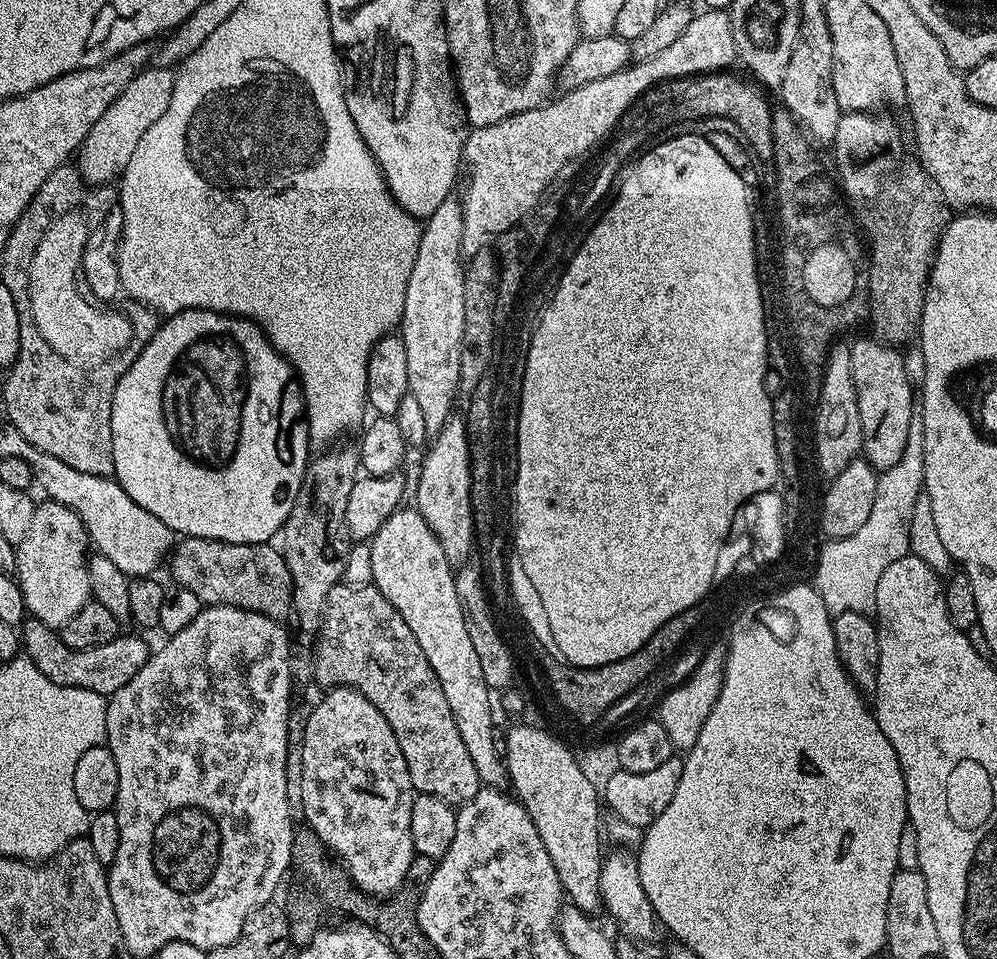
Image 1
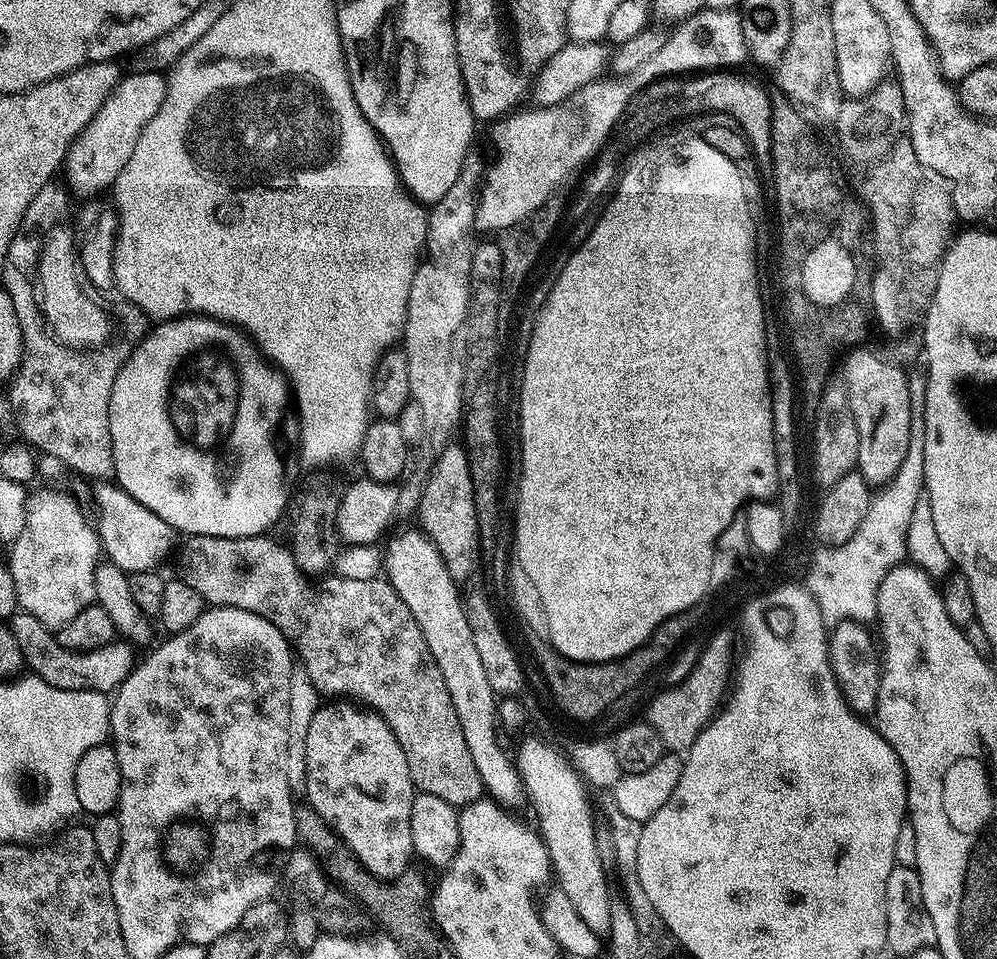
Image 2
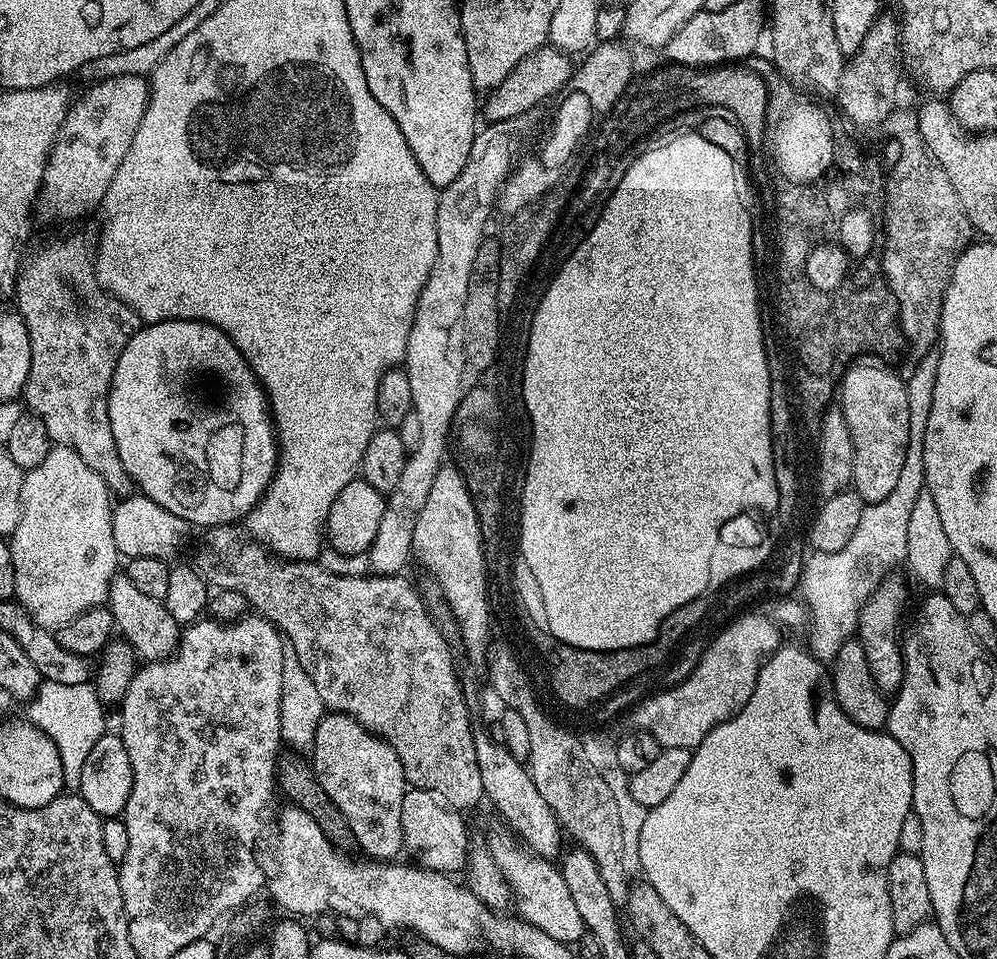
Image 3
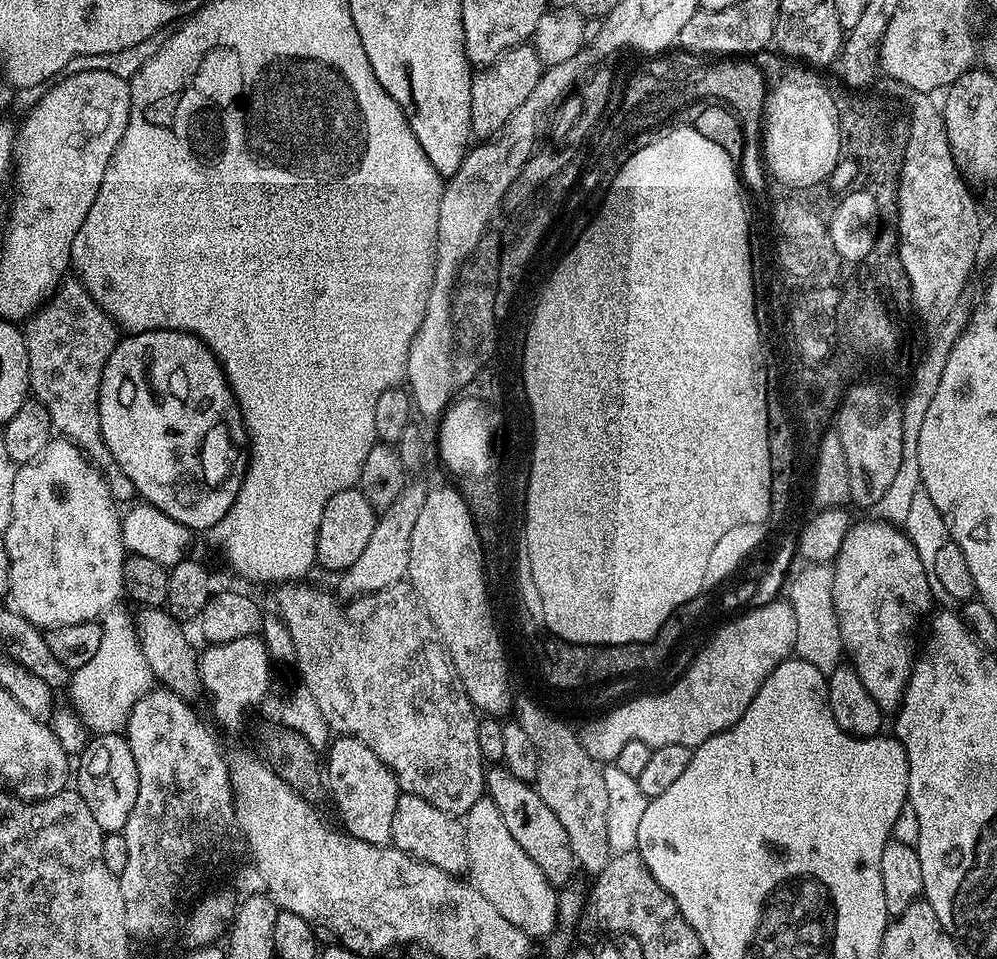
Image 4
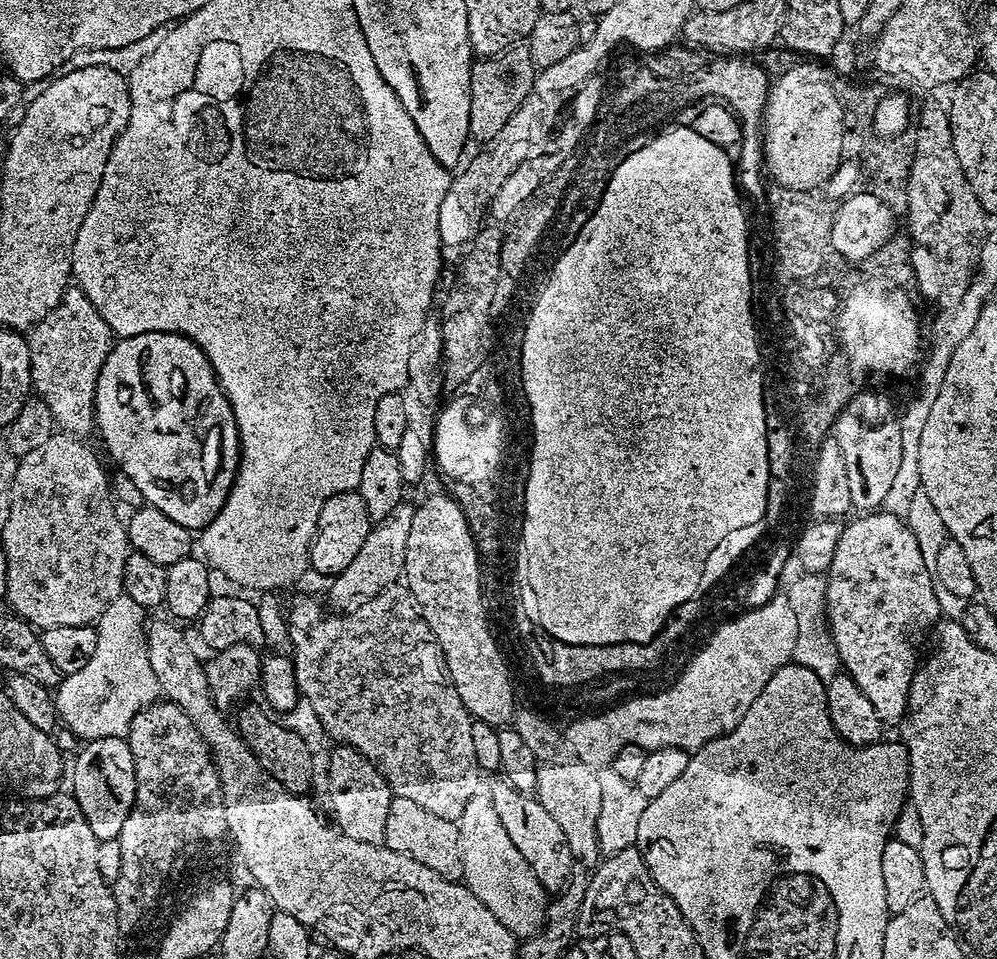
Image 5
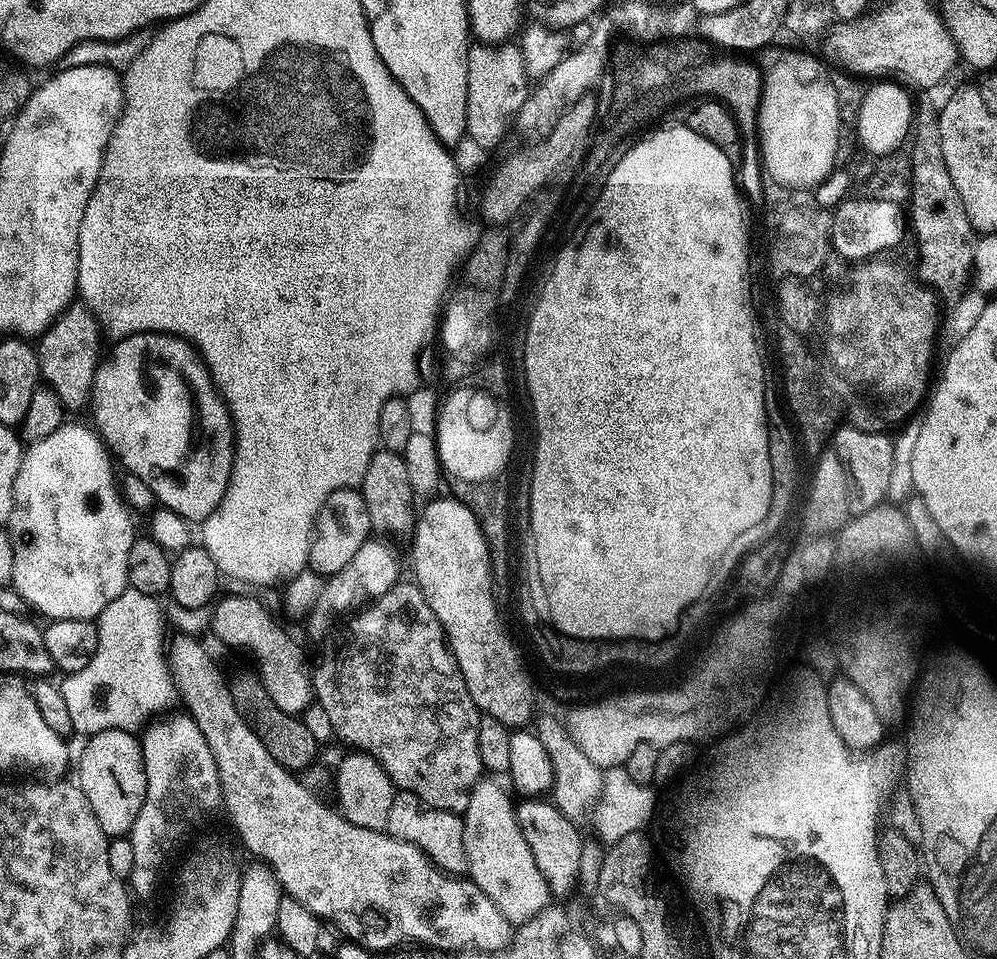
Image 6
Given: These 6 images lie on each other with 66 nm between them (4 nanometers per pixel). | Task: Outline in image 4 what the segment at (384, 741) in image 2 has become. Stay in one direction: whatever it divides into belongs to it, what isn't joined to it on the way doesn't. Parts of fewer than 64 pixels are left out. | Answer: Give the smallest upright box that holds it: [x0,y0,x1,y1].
[322,735,402,845]

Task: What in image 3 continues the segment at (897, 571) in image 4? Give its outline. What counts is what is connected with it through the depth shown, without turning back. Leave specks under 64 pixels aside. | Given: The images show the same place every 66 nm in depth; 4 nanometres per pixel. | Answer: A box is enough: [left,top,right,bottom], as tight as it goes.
[855,576,908,694]

